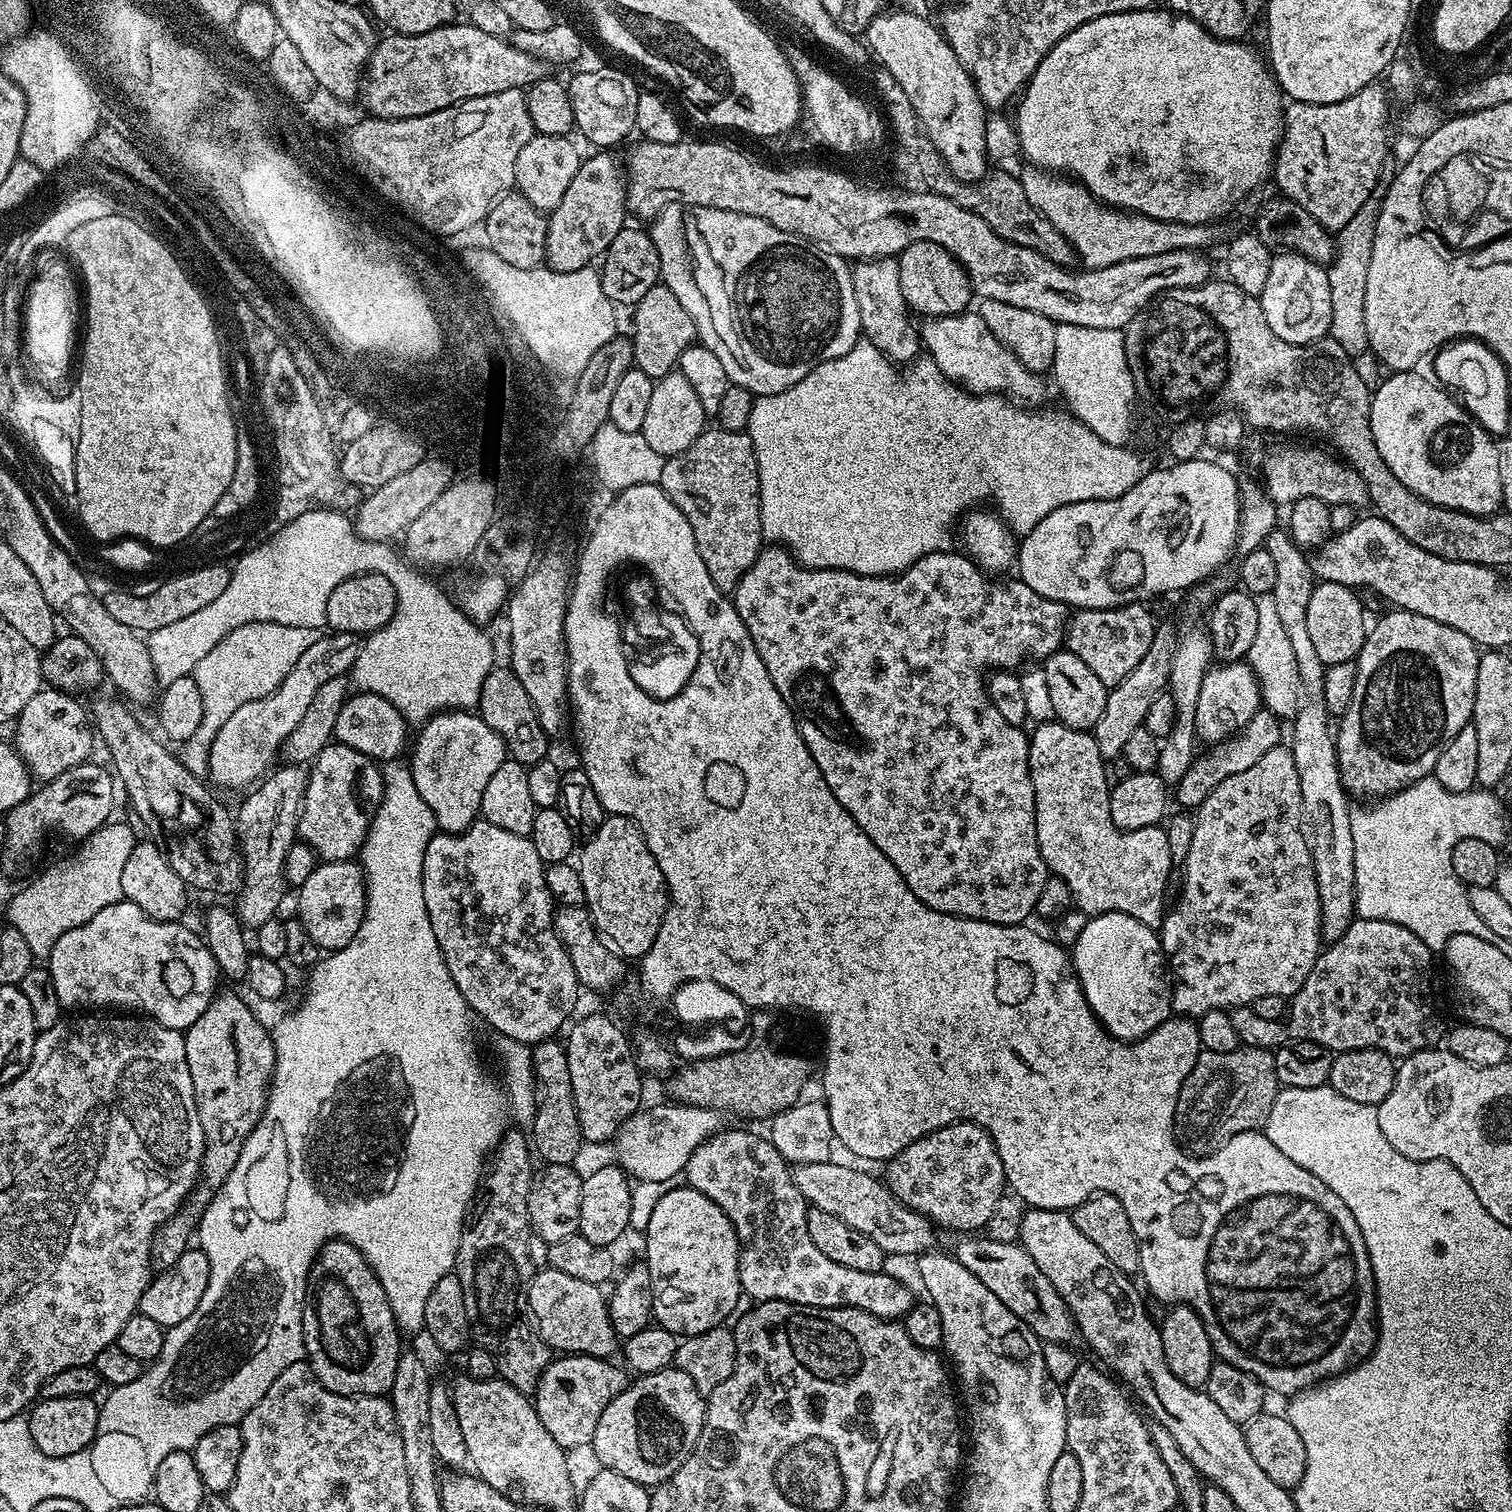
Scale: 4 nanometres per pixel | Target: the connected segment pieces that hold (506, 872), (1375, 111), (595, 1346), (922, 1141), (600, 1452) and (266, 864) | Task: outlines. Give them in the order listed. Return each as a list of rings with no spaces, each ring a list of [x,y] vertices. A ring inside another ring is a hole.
[[[483,818],[476,819],[465,832],[440,832],[433,836],[432,841],[426,846],[422,862],[422,894],[426,898],[426,914],[430,918],[434,938],[438,938],[446,970],[450,970],[450,978],[454,978],[454,986],[458,986],[469,1009],[479,1019],[481,1016],[494,1031],[501,1032],[504,1040],[516,1040],[519,1044],[529,1046],[553,1039],[557,1035],[556,1031],[560,1027],[563,1029],[573,1019],[572,1011],[576,1008],[576,999],[579,998],[580,992],[582,993],[580,979],[574,974],[574,966],[570,966],[570,954],[566,954],[556,934],[554,901],[550,890],[546,890],[545,867],[542,858],[538,858],[538,850],[534,850],[531,838],[522,834],[510,834],[510,830],[502,830],[502,826],[494,826],[494,822],[486,822]]]
[[[1377,82],[1358,90],[1358,94],[1350,94],[1350,98],[1342,98],[1342,102],[1292,102],[1283,109],[1284,133],[1274,161],[1279,195],[1293,200],[1332,234],[1361,209],[1378,182],[1383,160],[1390,155],[1384,129],[1388,124],[1388,100],[1389,89]]]
[[[541,1268],[528,1284],[528,1310],[532,1313],[536,1335],[544,1339],[549,1349],[556,1351],[557,1348],[557,1353],[608,1358],[613,1355],[611,1352],[615,1348],[617,1351],[618,1337],[608,1317],[608,1301],[601,1285],[570,1278],[570,1274],[562,1274],[562,1270]]]
[[[967,1122],[948,1124],[945,1128],[928,1132],[922,1138],[910,1142],[906,1150],[902,1150],[894,1159],[887,1161],[886,1168],[888,1189],[900,1203],[905,1204],[910,1211],[922,1214],[941,1229],[953,1228],[953,1233],[956,1234],[979,1233],[979,1228],[984,1228],[991,1222],[1004,1188],[1006,1192],[1002,1158],[998,1158],[994,1142],[989,1138],[987,1130]]]
[[[678,1367],[663,1368],[661,1372],[640,1376],[633,1379],[628,1387],[622,1390],[622,1394],[612,1399],[606,1410],[602,1410],[598,1418],[598,1430],[594,1430],[590,1451],[596,1455],[600,1468],[614,1470],[622,1474],[622,1478],[630,1478],[630,1482],[638,1482],[645,1486],[661,1484],[674,1474],[674,1470],[678,1470],[678,1466],[682,1466],[682,1462],[686,1462],[686,1458],[694,1450],[702,1434],[705,1407],[705,1396]]]
[[[289,763],[283,767],[269,771],[234,812],[236,839],[240,842],[240,857],[244,860],[244,883],[235,897],[234,911],[241,925],[248,930],[260,928],[277,915],[286,893],[286,850],[298,840],[296,823],[300,821],[300,806],[304,803],[308,785],[308,768]]]

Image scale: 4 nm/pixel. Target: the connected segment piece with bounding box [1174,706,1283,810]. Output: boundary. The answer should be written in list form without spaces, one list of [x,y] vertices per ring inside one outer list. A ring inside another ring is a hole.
[[[1262,706],[1254,714],[1254,718],[1250,718],[1244,732],[1237,733],[1233,737],[1228,737],[1219,744],[1213,745],[1197,755],[1192,768],[1183,775],[1180,781],[1177,781],[1174,790],[1174,800],[1189,810],[1198,808],[1206,797],[1216,788],[1219,782],[1225,781],[1226,778],[1233,774],[1242,773],[1249,766],[1254,766],[1267,750],[1274,749],[1281,745],[1282,740],[1282,720],[1277,717],[1270,709]]]

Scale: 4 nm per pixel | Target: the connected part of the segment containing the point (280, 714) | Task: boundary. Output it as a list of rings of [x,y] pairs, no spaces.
[[[329,631],[327,634],[322,634],[318,642],[314,642],[314,646],[310,646],[310,650],[306,650],[302,658],[298,658],[298,662],[294,662],[290,674],[286,674],[282,686],[278,686],[276,692],[271,692],[266,698],[258,698],[254,702],[246,702],[238,706],[238,710],[234,710],[234,714],[230,714],[230,718],[226,718],[226,722],[222,724],[222,730],[218,730],[208,751],[208,772],[213,780],[211,783],[221,784],[224,788],[245,787],[244,789],[255,785],[277,763],[276,756],[278,760],[290,730],[294,730],[294,726],[302,722],[302,714],[310,710],[310,702],[314,702],[314,694],[318,694],[318,690],[325,682],[330,682],[330,678],[351,673],[352,663],[360,656],[360,640],[361,637],[354,632]]]

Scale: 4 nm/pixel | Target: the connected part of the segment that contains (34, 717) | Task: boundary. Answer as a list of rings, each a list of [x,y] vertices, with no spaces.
[[[41,687],[34,698],[22,706],[20,715],[14,721],[16,753],[37,781],[58,778],[58,774],[66,774],[66,770],[85,763],[91,757],[88,755],[92,752],[94,732],[90,727],[90,716],[76,700],[79,699],[54,687]]]

